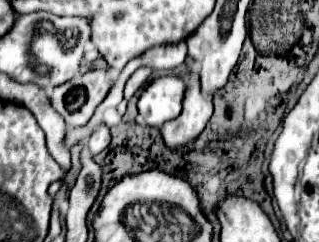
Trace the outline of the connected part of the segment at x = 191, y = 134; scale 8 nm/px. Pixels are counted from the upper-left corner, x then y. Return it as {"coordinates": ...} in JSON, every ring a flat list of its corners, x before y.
{"coordinates":[[191,73,191,79,193,79,193,87,187,89,183,101,183,113,161,127,161,137,169,149,179,149,195,141,203,133,213,113,213,103,209,97,203,97,197,75]]}

